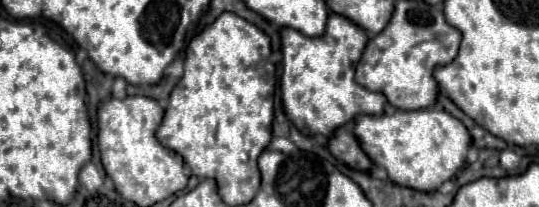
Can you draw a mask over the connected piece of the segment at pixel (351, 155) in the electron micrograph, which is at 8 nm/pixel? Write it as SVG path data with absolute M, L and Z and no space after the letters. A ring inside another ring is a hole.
M338 127L332 135L332 139L328 139L328 151L338 159L344 161L346 165L350 165L356 171L368 171L372 167L370 159L366 157L366 153L360 149L354 133L350 127Z

